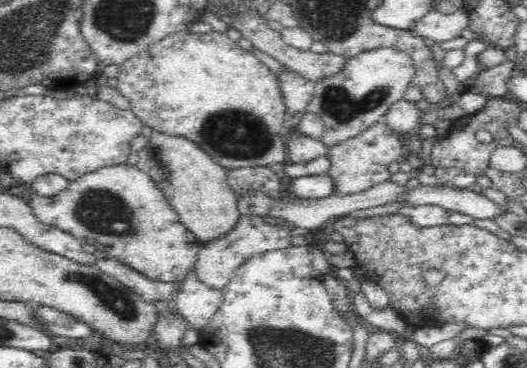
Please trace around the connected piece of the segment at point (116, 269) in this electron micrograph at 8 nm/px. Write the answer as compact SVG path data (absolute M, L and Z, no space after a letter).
M101 258L97 259L94 265L98 266L101 272L107 273L118 280L118 283L129 287L140 298L156 304L159 301L165 301L173 304L179 295L181 284L162 283L158 280L148 279L144 274L134 271L117 259Z

